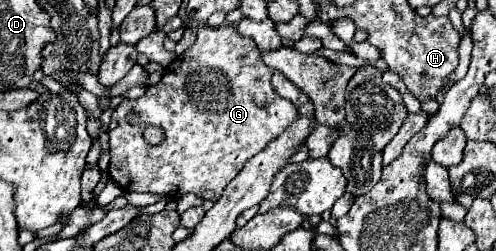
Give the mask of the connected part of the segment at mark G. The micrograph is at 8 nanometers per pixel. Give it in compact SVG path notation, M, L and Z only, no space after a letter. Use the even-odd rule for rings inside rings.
M197 27L197 43L181 53L165 71L157 85L147 87L147 93L139 99L125 99L119 103L111 115L117 121L117 127L109 131L109 175L123 187L123 191L141 191L141 193L159 193L165 197L183 197L195 193L197 197L217 201L227 183L243 169L243 165L261 153L275 137L289 129L299 117L297 107L281 99L271 87L273 69L259 61L259 49L251 37L239 37L235 27ZM135 109L141 113L137 125L129 125L125 115ZM147 127L161 127L165 137L159 145L145 141L143 131Z

